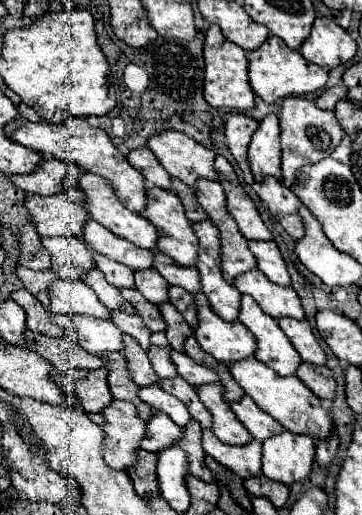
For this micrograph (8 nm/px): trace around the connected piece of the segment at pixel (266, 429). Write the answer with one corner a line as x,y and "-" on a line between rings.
247,395
241,397
239,401
229,403
229,407
237,415
237,419
243,423
243,427
259,441
269,439
269,437
283,431
283,427
273,417
269,417
265,411
261,411
255,405
255,401
251,397
247,397

